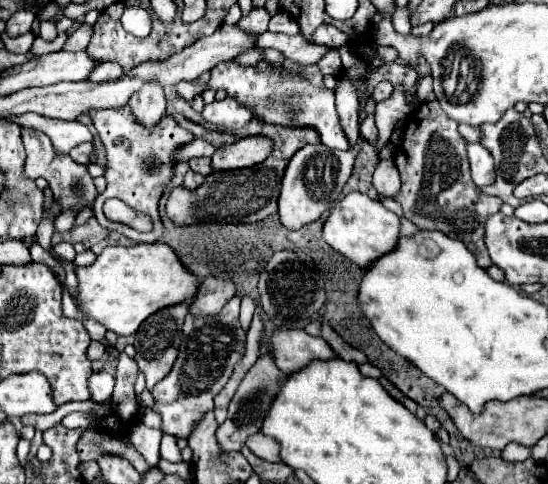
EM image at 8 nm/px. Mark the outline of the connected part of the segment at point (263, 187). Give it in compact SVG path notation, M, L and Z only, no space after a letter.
M266 123L266 137L274 141L272 155L254 167L236 169L236 171L216 171L206 177L206 181L190 191L186 187L174 187L166 201L166 215L176 225L194 225L194 223L254 223L262 221L268 215L278 211L278 195L284 169L290 157L304 147L306 143L320 143L320 135L312 127L282 127Z

